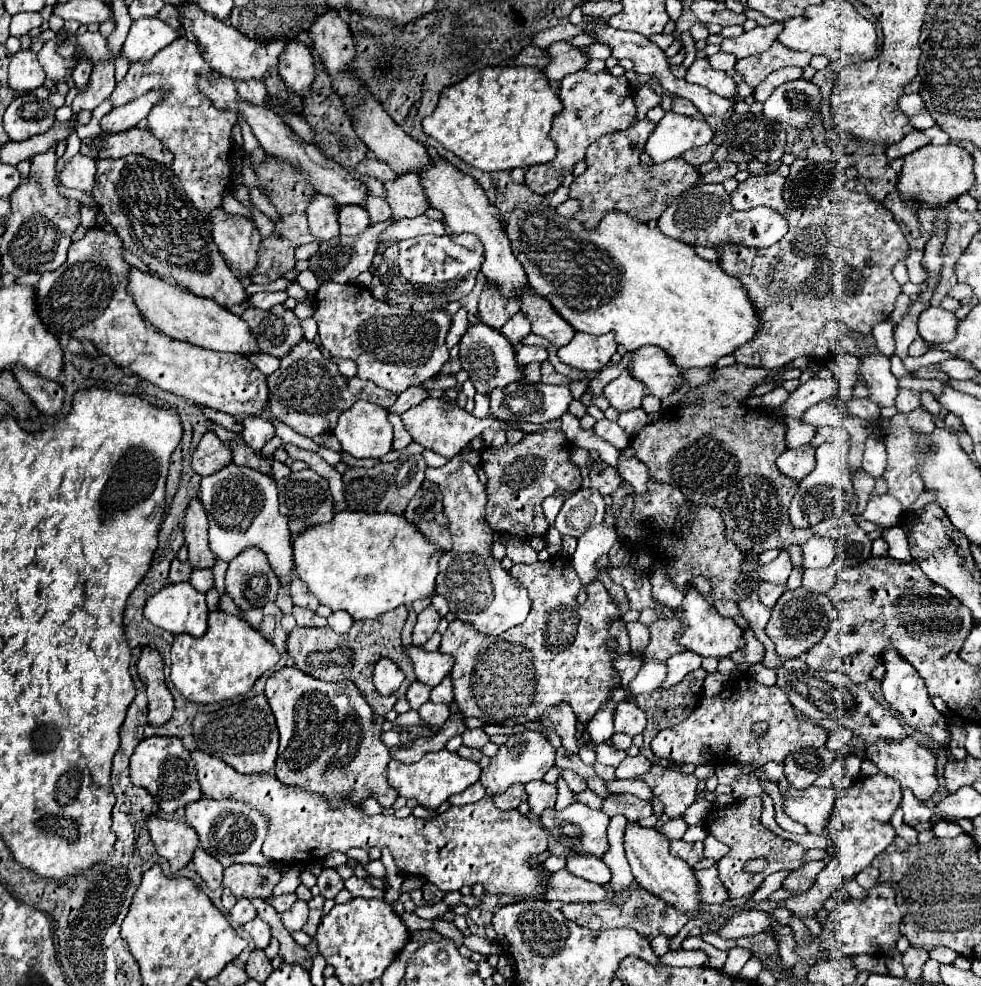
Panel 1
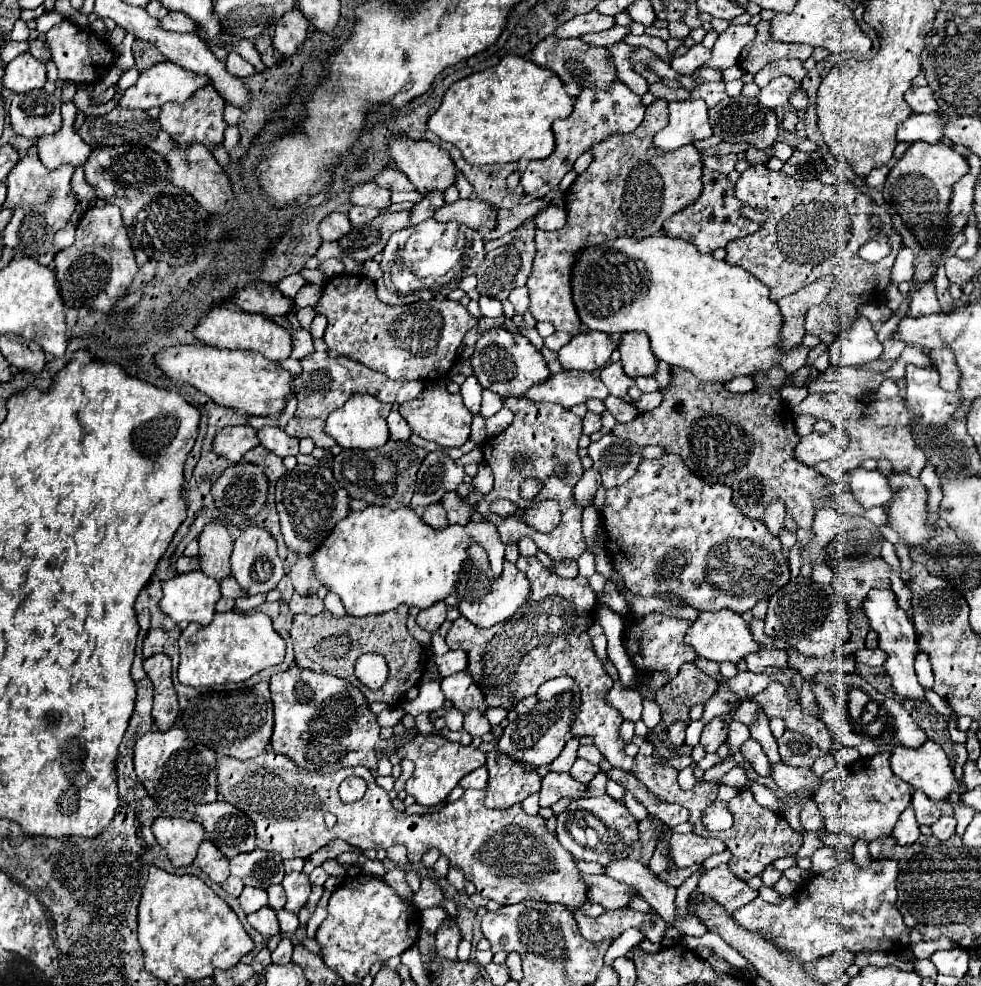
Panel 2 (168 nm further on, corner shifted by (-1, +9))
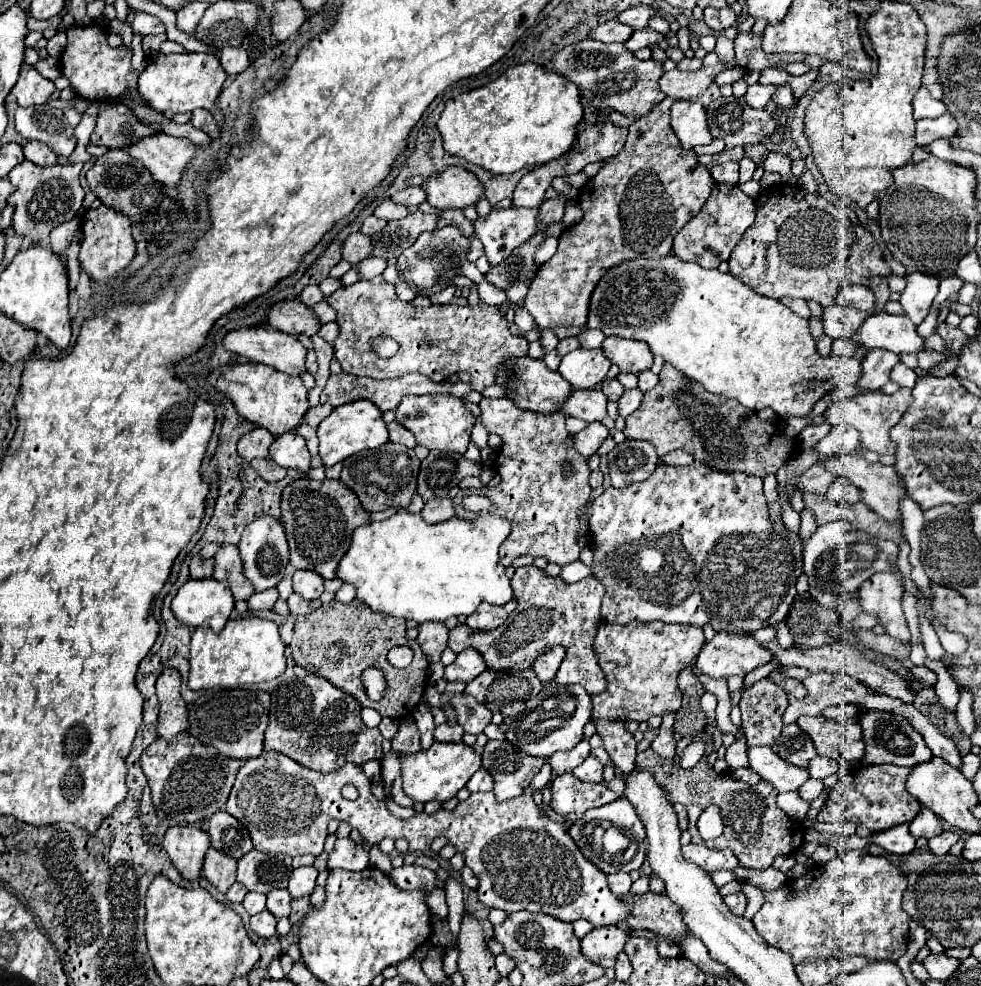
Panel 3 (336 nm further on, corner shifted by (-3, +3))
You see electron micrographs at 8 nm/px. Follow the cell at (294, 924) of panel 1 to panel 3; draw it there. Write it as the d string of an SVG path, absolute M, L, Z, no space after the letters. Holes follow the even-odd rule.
M307 865L307 867L297 867L293 869L291 877L289 877L289 893L293 899L299 899L299 897L305 897L305 895L311 895L313 887L315 887L315 879L317 879L317 869L313 865Z

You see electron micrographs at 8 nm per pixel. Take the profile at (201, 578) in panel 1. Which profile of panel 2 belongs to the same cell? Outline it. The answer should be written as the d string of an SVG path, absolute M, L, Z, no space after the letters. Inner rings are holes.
M229 575L229 577L223 577L221 581L217 581L219 587L221 587L221 595L223 597L229 597L229 599L235 599L235 597L245 597L245 591L237 585L237 581Z

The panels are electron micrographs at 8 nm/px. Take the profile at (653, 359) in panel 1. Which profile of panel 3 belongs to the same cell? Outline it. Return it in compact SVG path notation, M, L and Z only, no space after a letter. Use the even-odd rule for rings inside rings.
M605 337L601 345L603 353L607 353L609 361L619 367L623 373L641 373L651 367L653 355L649 347L641 341L631 341L623 337Z

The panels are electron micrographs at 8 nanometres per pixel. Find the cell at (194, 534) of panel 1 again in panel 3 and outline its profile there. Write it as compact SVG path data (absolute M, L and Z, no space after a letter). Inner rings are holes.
M223 545L215 555L213 579L229 583L235 601L245 601L255 593L255 587L243 575L243 561L235 545Z

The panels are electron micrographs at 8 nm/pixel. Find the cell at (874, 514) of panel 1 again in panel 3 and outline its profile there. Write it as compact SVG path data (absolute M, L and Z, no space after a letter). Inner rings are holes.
M837 477L831 487L827 489L825 493L825 499L833 501L833 503L843 503L843 501L849 501L849 503L857 503L861 499L861 493L855 485L851 485L847 479L841 479Z

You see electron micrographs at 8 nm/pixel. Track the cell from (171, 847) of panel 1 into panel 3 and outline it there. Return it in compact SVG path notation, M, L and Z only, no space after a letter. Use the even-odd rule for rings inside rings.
M171 827L165 833L163 847L183 879L199 879L205 853L209 849L209 835L205 831L197 827Z

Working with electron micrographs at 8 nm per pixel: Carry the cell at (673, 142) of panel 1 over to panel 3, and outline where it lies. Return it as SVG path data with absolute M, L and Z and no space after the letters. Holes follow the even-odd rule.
M675 101L671 107L671 127L683 149L693 149L695 145L707 145L713 141L705 109L697 101Z

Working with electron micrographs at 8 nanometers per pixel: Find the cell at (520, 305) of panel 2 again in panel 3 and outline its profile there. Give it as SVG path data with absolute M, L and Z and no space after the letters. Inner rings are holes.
M513 283L511 287L507 287L507 299L511 303L517 303L517 301L525 299L525 295L527 295L527 285L525 283Z

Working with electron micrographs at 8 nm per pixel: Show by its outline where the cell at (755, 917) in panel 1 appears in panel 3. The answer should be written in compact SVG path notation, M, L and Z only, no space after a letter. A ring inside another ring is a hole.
M865 849L841 851L835 859L811 867L803 877L791 879L775 891L763 891L765 903L755 913L753 927L769 945L789 953L795 965L811 959L843 959L855 955L867 961L897 961L909 943L909 915L901 907L905 889L907 875L885 857L873 857Z

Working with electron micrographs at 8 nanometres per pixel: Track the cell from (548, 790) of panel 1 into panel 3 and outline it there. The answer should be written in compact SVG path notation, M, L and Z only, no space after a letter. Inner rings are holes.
M571 773L559 775L553 783L551 807L565 819L565 827L579 821L587 809L595 809L615 801L619 795L609 791L603 783L583 783Z

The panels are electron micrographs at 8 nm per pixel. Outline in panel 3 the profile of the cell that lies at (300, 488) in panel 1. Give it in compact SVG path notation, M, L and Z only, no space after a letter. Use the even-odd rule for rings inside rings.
M297 479L285 487L281 499L281 521L287 531L291 549L291 565L295 569L311 569L323 579L335 579L339 559L351 547L351 535L359 525L369 525L369 513L361 507L357 495L345 483L335 479L315 481Z

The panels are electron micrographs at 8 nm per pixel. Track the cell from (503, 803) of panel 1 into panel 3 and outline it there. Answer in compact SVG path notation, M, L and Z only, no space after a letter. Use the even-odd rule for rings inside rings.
M487 741L483 749L483 767L495 779L497 801L519 797L541 771L543 763L545 759L523 755L509 741Z

